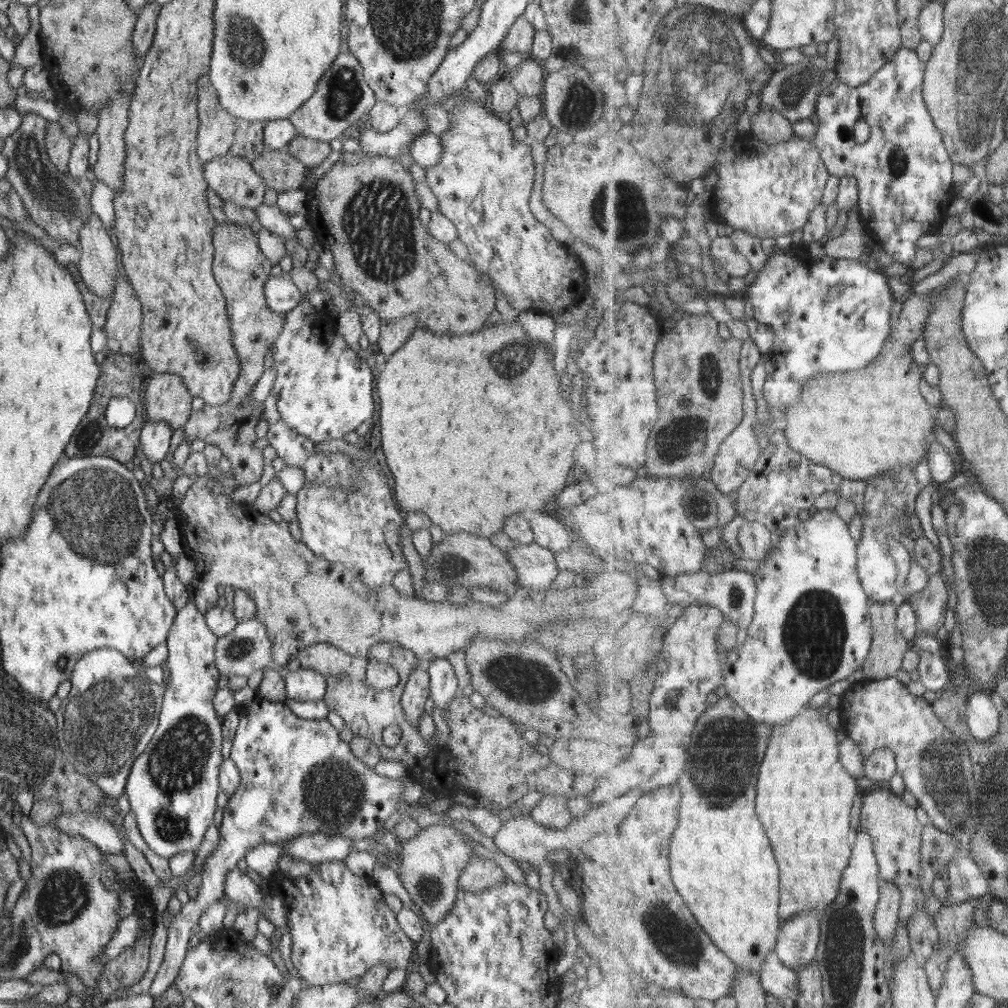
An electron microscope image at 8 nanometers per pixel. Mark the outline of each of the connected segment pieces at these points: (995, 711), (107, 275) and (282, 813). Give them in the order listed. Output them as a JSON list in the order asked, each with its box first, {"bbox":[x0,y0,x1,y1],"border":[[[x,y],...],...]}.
[{"bbox":[967,692,1003,739],"border":[[[976,692],[969,696],[967,721],[970,733],[978,738],[992,739],[1003,729],[1003,711],[991,692]]]},{"bbox":[77,212,118,298],"border":[[[96,212],[80,230],[79,249],[82,257],[77,265],[78,272],[88,290],[98,298],[110,298],[116,286],[118,273],[118,250]]]},{"bbox":[150,695,404,1000],"border":[[[259,695],[254,698],[254,702],[250,706],[246,706],[239,711],[239,725],[237,726],[237,731],[232,742],[232,747],[230,751],[230,759],[234,761],[238,772],[240,772],[240,783],[236,787],[236,793],[229,796],[228,804],[223,810],[223,820],[222,826],[219,831],[219,842],[216,849],[213,850],[212,855],[210,855],[204,864],[204,870],[202,874],[202,883],[200,889],[197,892],[197,898],[194,901],[189,901],[186,905],[182,906],[182,910],[176,914],[174,922],[172,922],[172,927],[168,930],[168,940],[166,944],[166,952],[164,953],[163,961],[157,971],[155,978],[150,986],[150,995],[152,1000],[157,999],[161,994],[166,992],[166,989],[176,980],[176,975],[178,975],[181,964],[186,958],[186,952],[194,944],[192,929],[199,923],[200,916],[202,912],[213,904],[214,902],[220,902],[225,896],[224,893],[224,880],[227,872],[233,870],[237,866],[237,862],[242,860],[246,852],[254,846],[260,844],[282,844],[286,841],[290,841],[293,838],[299,837],[300,835],[305,835],[308,833],[324,833],[326,835],[344,835],[344,837],[350,837],[352,840],[360,840],[363,838],[369,838],[375,834],[377,830],[384,825],[384,822],[392,816],[392,813],[398,810],[399,803],[404,801],[404,780],[394,780],[389,777],[380,776],[376,773],[374,768],[366,765],[362,760],[357,758],[351,751],[350,743],[343,741],[338,730],[328,721],[328,719],[304,719],[298,717],[286,703],[283,701],[270,701],[266,698],[260,698]]]}]

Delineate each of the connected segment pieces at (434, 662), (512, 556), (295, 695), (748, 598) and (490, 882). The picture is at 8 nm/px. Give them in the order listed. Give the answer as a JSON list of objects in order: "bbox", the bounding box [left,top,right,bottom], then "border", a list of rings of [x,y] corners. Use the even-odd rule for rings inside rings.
[{"bbox":[425,658,458,710],"border":[[[446,658],[432,659],[425,665],[429,677],[429,696],[436,706],[446,710],[452,703],[458,688],[458,680],[450,661]]]},{"bbox":[505,542,560,586],"border":[[[534,542],[527,545],[518,544],[505,551],[510,564],[514,564],[514,572],[518,574],[518,584],[522,586],[546,586],[550,584],[550,570],[552,580],[555,580],[560,572],[550,550]]]},{"bbox":[283,665,326,702],"border":[[[294,665],[283,675],[286,696],[290,700],[308,702],[322,700],[326,693],[326,678],[322,674],[301,665]]]},{"bbox":[662,570,759,629],"border":[[[707,570],[679,575],[662,575],[662,584],[673,603],[682,603],[686,606],[694,604],[712,604],[721,608],[727,618],[738,623],[742,629],[749,629],[756,619],[757,598],[759,595],[756,572],[746,570],[732,570],[722,574],[710,574]]]},{"bbox":[458,856,505,893],"border":[[[476,856],[461,871],[458,888],[459,891],[476,893],[500,883],[505,878],[505,874],[492,858]]]}]

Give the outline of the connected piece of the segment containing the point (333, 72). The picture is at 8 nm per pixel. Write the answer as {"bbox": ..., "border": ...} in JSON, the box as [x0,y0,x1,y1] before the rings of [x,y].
{"bbox":[288,52,375,142],"border":[[[339,52],[330,68],[318,81],[312,97],[299,109],[292,111],[288,119],[294,125],[296,132],[303,137],[330,142],[353,129],[358,129],[359,120],[370,112],[375,103],[374,89],[371,89],[364,80],[359,60],[350,52]]]}

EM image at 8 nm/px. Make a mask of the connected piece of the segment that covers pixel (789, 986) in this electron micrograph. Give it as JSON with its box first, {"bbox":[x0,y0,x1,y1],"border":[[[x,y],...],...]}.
{"bbox":[762,952,800,1004],"border":[[[777,952],[770,953],[762,967],[762,980],[766,990],[782,998],[791,998],[797,1004],[800,995],[800,972],[787,965]]]}

